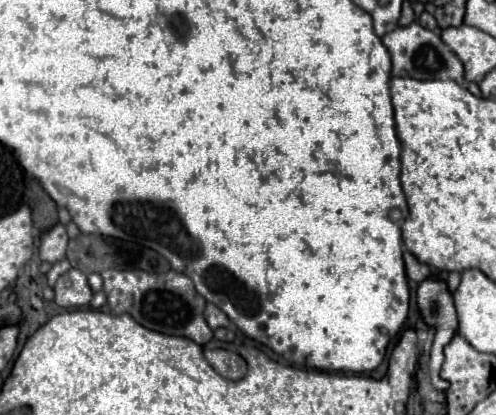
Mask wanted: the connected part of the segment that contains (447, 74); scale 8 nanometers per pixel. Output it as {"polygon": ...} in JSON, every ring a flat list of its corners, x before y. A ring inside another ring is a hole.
{"polygon":[[412,22,406,28,396,28,394,32,382,36,384,46,392,56,392,76,410,76,416,80,454,80,464,84,464,66,460,58,444,44,444,40,420,24]]}

